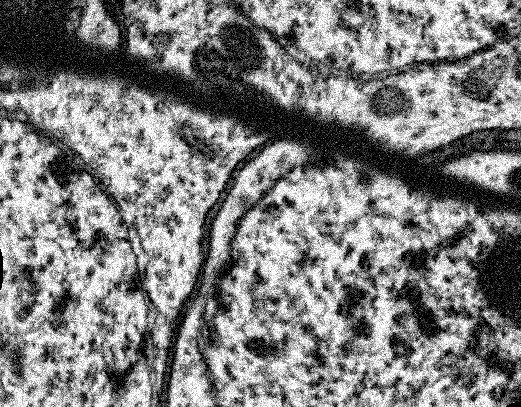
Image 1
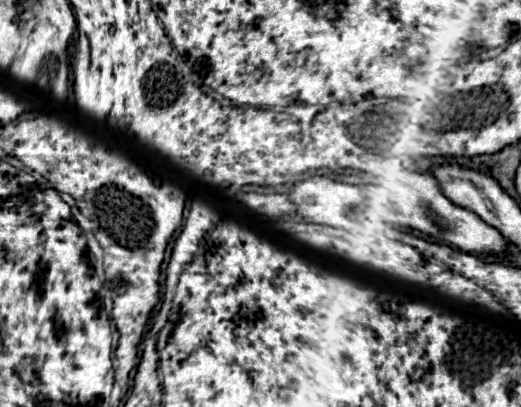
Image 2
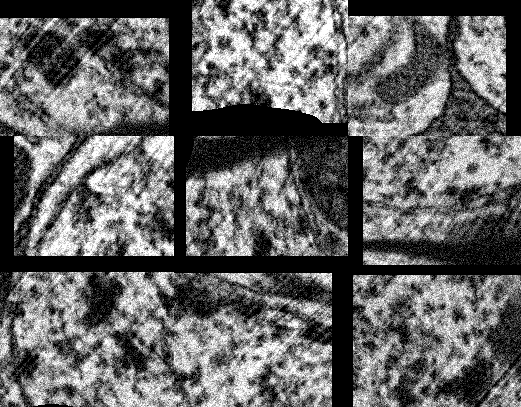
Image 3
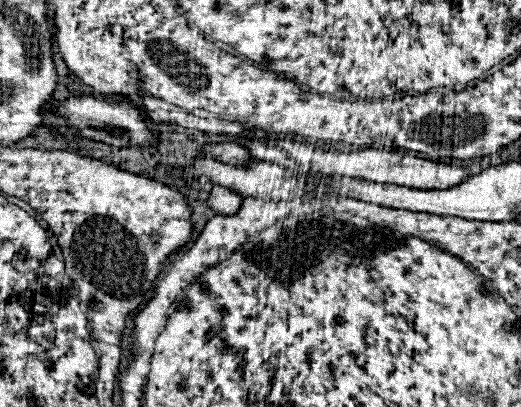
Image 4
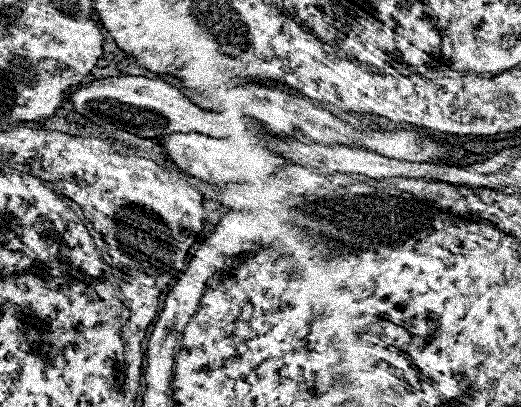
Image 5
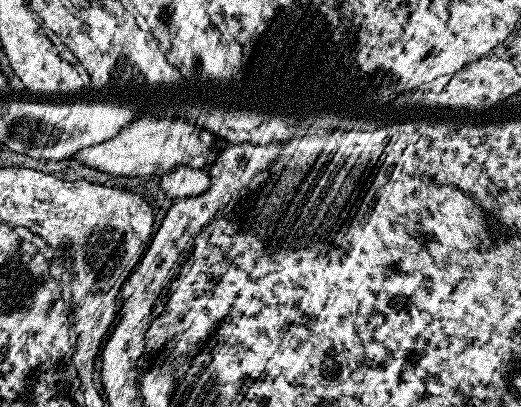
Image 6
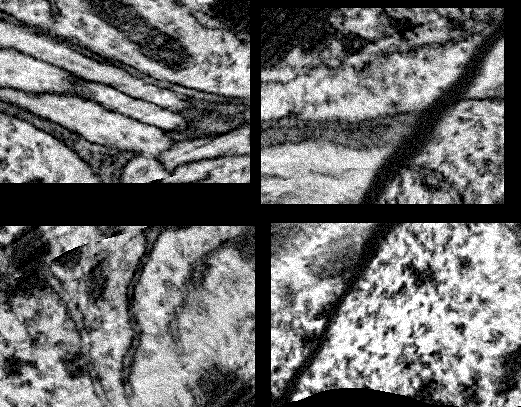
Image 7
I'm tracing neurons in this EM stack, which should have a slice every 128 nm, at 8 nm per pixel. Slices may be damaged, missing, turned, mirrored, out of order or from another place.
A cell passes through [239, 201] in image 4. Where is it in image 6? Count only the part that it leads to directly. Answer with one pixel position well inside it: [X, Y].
[180, 183]

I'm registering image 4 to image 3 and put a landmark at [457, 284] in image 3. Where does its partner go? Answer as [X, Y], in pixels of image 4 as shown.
[407, 344]

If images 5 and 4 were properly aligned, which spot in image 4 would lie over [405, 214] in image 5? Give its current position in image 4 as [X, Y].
[367, 242]

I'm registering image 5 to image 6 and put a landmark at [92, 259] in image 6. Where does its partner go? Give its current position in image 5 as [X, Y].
[133, 249]

